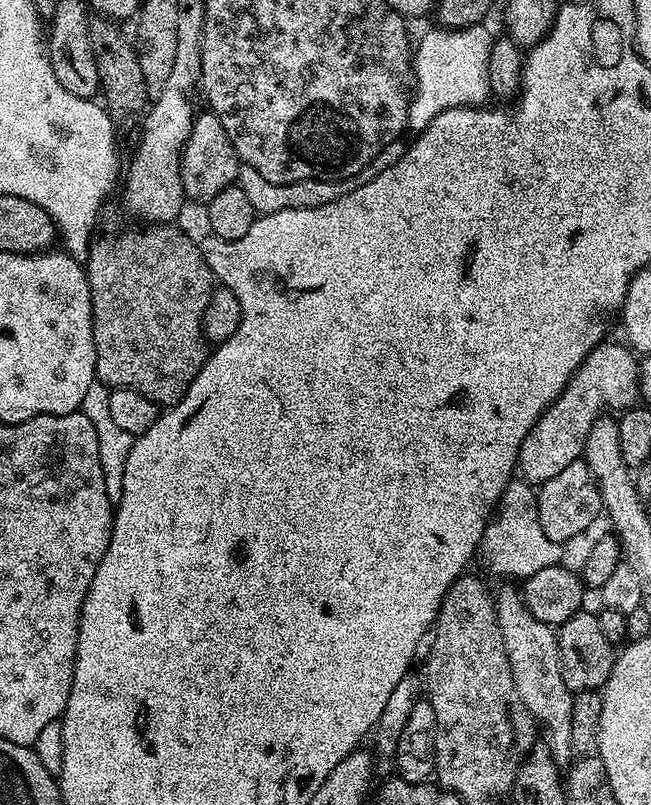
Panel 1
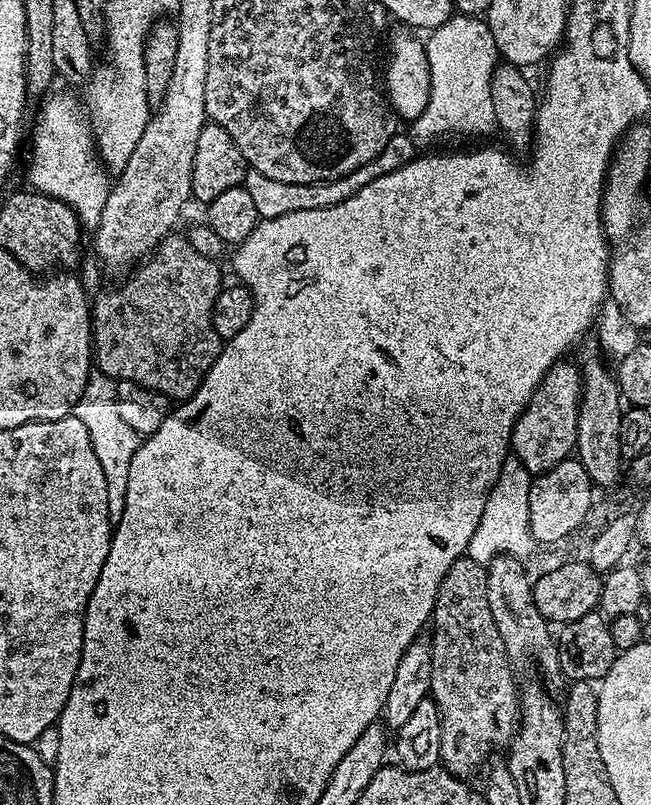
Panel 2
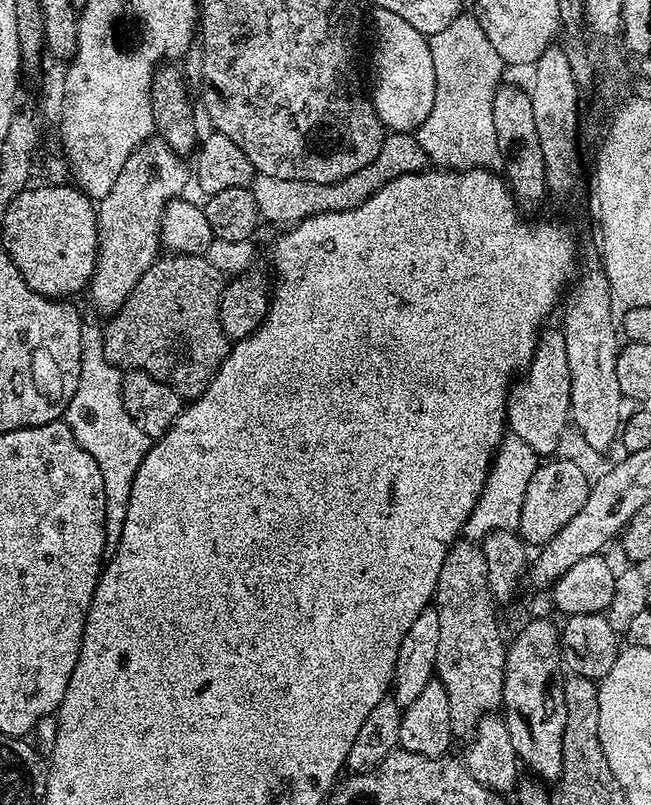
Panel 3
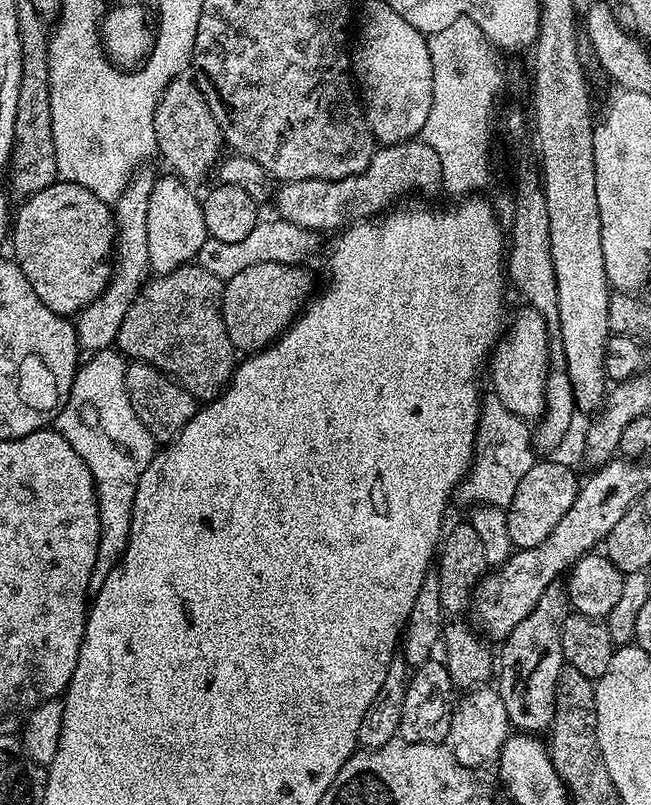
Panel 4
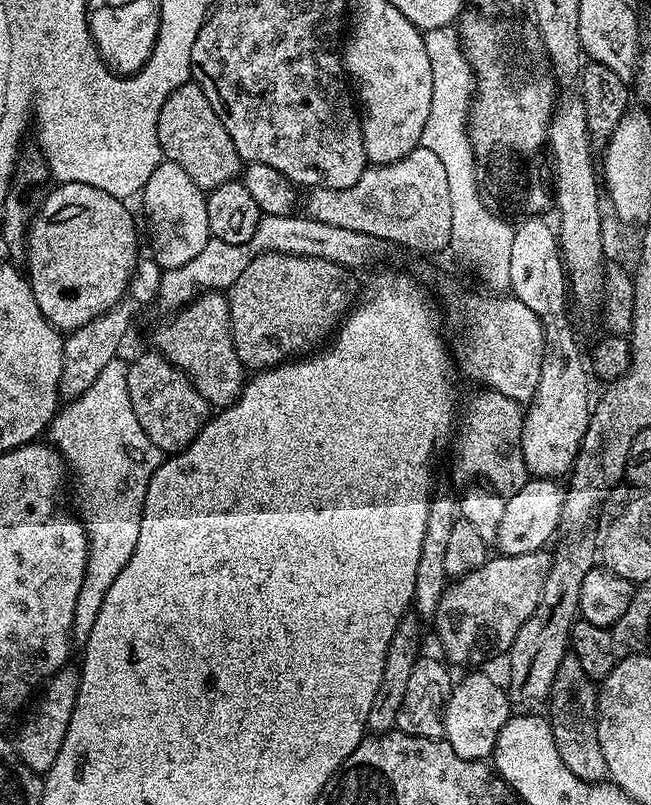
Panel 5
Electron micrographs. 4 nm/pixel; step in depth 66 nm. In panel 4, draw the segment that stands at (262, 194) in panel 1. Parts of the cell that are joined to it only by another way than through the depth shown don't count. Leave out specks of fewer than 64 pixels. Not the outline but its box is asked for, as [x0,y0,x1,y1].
[274,138,443,234]

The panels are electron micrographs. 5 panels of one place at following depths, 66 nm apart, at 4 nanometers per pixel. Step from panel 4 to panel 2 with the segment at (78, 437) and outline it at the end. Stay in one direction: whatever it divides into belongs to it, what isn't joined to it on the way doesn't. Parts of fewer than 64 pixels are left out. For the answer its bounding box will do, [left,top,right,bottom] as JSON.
[74,370,142,521]

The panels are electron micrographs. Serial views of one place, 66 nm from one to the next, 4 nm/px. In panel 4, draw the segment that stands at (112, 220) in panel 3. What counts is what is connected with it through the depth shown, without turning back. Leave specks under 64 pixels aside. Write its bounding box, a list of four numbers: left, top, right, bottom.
[75,168,156,354]

